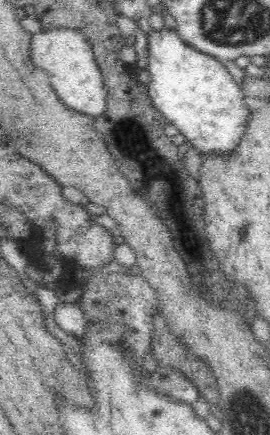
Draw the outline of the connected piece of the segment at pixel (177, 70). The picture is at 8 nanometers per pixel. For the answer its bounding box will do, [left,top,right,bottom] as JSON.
[145,26,251,158]

